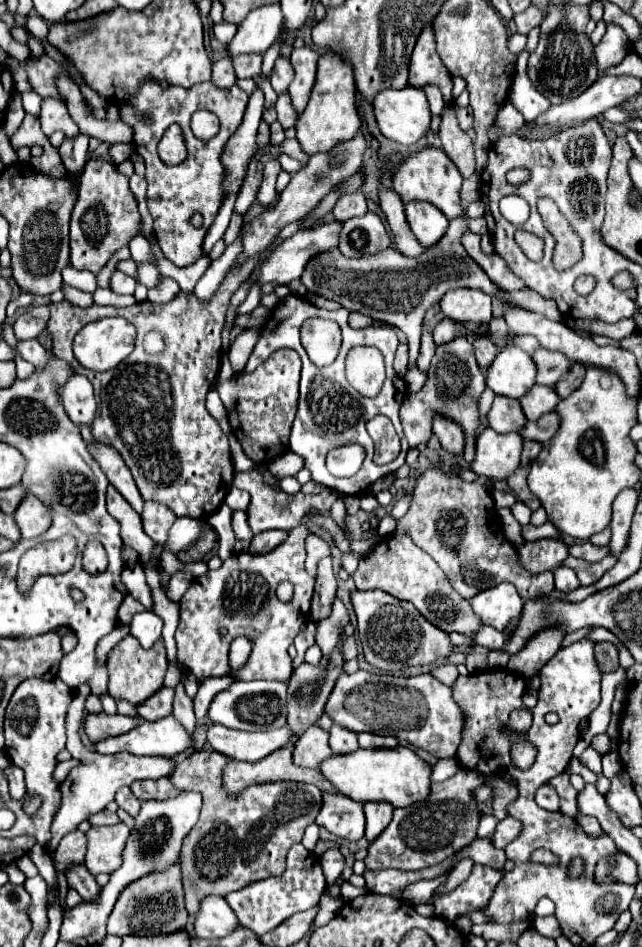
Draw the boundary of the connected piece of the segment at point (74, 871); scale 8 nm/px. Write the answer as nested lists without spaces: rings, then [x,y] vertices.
[[[74,865],[70,867],[70,871],[66,873],[66,879],[68,879],[68,885],[72,889],[76,889],[84,901],[94,901],[98,899],[98,883],[94,881],[94,877],[86,871],[84,865]]]

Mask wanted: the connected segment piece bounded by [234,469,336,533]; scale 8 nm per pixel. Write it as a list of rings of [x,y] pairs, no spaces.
[[[256,469],[236,473],[234,475],[234,487],[246,489],[250,493],[250,505],[248,505],[246,513],[248,513],[248,523],[250,523],[254,533],[262,533],[262,531],[268,531],[268,529],[290,531],[292,527],[300,525],[310,515],[326,515],[330,511],[332,503],[336,501],[336,493],[330,491],[330,489],[324,489],[318,495],[304,495],[304,493],[288,495],[282,489],[274,489],[274,487],[266,485],[262,473],[256,471]]]

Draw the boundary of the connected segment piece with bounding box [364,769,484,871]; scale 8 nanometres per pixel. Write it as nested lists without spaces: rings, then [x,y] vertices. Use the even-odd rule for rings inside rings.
[[[460,769],[454,777],[446,779],[444,783],[434,783],[430,797],[422,803],[396,809],[394,819],[384,829],[384,833],[374,843],[370,843],[368,855],[364,859],[366,869],[418,871],[430,865],[438,865],[446,857],[470,845],[476,839],[476,829],[480,823],[480,811],[476,799],[472,797],[472,791],[482,783],[484,775]]]

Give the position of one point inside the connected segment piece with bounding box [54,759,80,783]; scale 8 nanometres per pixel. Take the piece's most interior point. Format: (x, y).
(64, 768)

